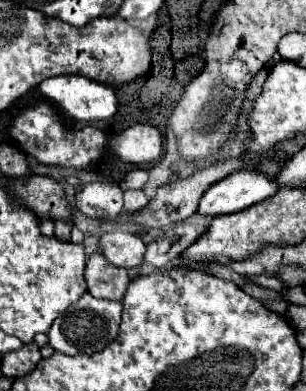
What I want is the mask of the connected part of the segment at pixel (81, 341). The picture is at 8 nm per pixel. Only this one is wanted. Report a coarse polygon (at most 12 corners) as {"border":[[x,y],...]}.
{"border":[[85,292],[51,326],[51,348],[93,354],[113,342],[121,302]]}

